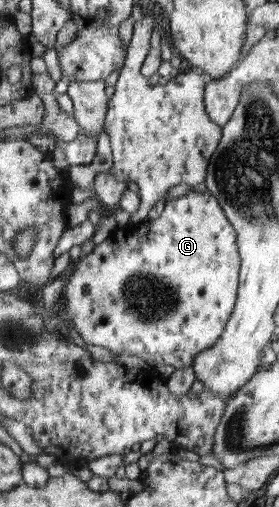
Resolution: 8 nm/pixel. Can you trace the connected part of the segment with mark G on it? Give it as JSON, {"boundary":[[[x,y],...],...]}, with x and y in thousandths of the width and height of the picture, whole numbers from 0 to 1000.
{"boundary":[[[677,377],[656,387],[595,396],[588,414],[566,430],[530,432],[502,446],[480,446],[470,438],[441,448],[419,444],[376,475],[337,485],[319,503],[294,501],[272,525],[254,527],[258,536],[222,576],[240,627],[254,631],[269,655],[297,667],[312,680],[373,682],[405,696],[498,702],[545,728],[581,718],[606,718],[631,728],[688,722],[703,702],[763,684],[810,651],[817,631],[828,627],[857,590],[864,511],[853,458],[817,432],[778,389],[749,379]]]}

